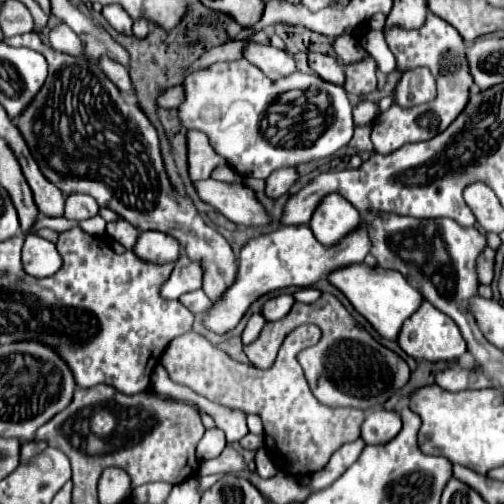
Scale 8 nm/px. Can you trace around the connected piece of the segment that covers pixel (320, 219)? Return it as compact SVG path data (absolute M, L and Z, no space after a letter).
M326 195L310 219L310 229L324 245L336 245L346 233L360 225L360 213L342 195Z

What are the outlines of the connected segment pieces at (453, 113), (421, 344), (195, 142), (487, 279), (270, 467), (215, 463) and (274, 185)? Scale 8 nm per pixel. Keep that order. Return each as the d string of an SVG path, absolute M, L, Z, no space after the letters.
M428 13L426 23L414 31L404 31L400 27L386 27L384 39L396 57L398 71L404 73L414 67L428 67L430 73L434 75L436 87L438 87L436 99L432 103L408 107L408 109L392 103L388 111L380 113L374 119L374 125L372 125L374 151L388 155L406 143L428 141L434 135L442 133L462 113L462 107L466 107L466 99L470 99L470 87L474 85L474 79L470 79L470 69L466 67L464 39L450 23L436 17L434 13Z
M426 299L422 301L422 307L418 307L418 313L414 313L402 325L402 331L398 333L398 345L406 355L426 361L454 361L466 353L466 341L462 339L456 323L448 315L442 315L442 311L434 309L434 305L430 305Z
M186 131L186 147L188 147L188 173L190 179L208 179L212 169L218 165L226 165L226 161L216 155L210 147L208 137L200 131Z
M486 247L482 251L482 255L478 257L478 281L484 283L484 285L490 285L492 283L492 277L494 277L494 249Z
M260 449L256 451L256 473L262 477L262 479L270 479L274 477L278 471L278 467L274 465L274 461L268 457L266 449Z
M226 445L226 449L220 453L220 457L200 463L200 475L230 473L230 471L236 471L236 473L248 471L248 467L244 463L244 457L232 445Z
M292 167L274 171L274 173L266 179L266 195L268 195L270 199L282 197L284 193L288 193L290 185L292 185L296 179L298 179L298 173L296 173L296 169L292 169Z

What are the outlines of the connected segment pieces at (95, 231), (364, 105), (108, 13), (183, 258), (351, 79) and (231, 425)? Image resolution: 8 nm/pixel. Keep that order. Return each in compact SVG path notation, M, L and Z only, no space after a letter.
M96 215L94 219L82 221L80 227L82 227L86 233L90 233L90 235L104 235L104 231L106 231L106 221L104 221L100 215Z
M360 99L360 101L352 107L352 113L354 113L354 123L356 123L356 125L366 125L366 123L370 123L370 121L376 117L378 105L372 103L372 101L368 101L368 99Z
M106 5L102 9L102 15L110 23L112 29L116 29L118 33L124 33L124 35L132 35L132 19L130 19L130 15L122 7Z
M180 255L170 279L162 285L162 297L178 299L184 293L196 291L202 287L202 267L194 263L188 255Z
M368 55L366 59L362 59L362 63L352 63L352 65L344 65L344 89L356 97L366 97L370 91L376 89L376 59L372 55Z
M196 397L194 401L196 401L196 405L198 405L204 413L208 413L208 415L216 421L216 427L226 433L228 443L236 443L236 441L240 441L240 439L248 433L246 413L244 413L244 411L226 409L226 407L222 407L222 405L216 405L216 403L204 399L204 397Z

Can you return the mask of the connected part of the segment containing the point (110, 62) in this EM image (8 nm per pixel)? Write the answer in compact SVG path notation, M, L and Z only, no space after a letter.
M100 59L96 61L96 65L104 71L104 75L122 91L130 93L130 97L134 97L134 87L132 81L128 77L128 69L122 67L122 63L114 63L114 59Z

